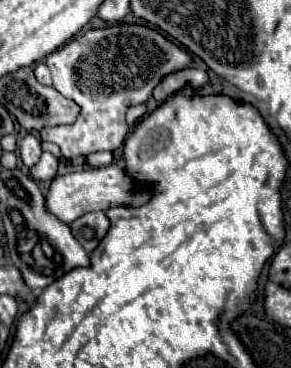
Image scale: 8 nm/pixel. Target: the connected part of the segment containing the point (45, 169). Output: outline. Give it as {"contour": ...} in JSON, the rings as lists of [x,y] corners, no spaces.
{"contour":[[[43,152],[41,160],[29,168],[29,176],[37,182],[45,182],[45,180],[53,180],[57,176],[57,158],[51,152]]]}

